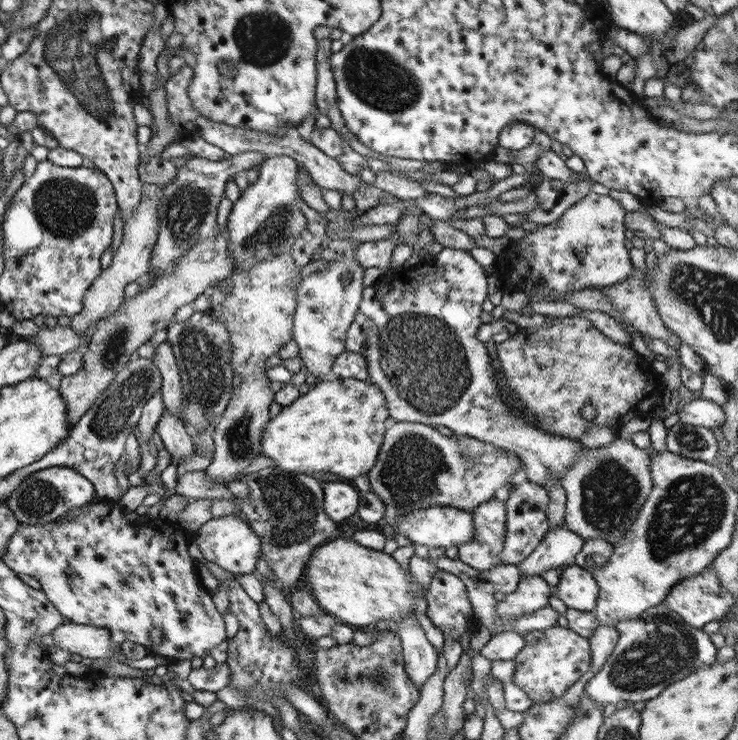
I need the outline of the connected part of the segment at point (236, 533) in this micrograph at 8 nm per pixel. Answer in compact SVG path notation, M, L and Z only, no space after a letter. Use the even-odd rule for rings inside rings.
M237 515L212 517L195 530L193 539L203 558L213 564L218 564L223 570L232 572L235 576L255 573L255 562L257 562L257 556L260 555L259 536Z

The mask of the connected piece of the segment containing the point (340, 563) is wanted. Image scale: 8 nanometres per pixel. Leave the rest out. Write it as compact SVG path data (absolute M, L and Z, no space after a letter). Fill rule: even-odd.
M338 537L332 541L322 544L315 550L311 551L309 558L304 562L304 568L305 576L307 576L306 584L310 588L312 597L316 600L321 610L325 613L333 615L337 618L338 622L341 622L345 625L367 626L368 624L371 624L371 622L376 623L378 620L387 620L393 623L395 620L405 618L408 614L410 614L410 612L414 613L416 609L420 609L415 602L416 596L412 594L407 587L408 583L413 579L411 573L406 573L404 568L390 554L385 554L383 551L368 549L367 547L357 544L355 541Z

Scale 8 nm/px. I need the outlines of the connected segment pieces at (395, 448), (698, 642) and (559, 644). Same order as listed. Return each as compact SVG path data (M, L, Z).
M391 422L375 466L367 482L383 502L383 520L396 526L404 513L430 506L451 506L467 511L490 500L497 488L507 484L522 468L522 461L511 452L467 435L441 436L423 423Z
M665 603L653 605L636 619L628 621L625 625L616 624L615 628L618 636L611 655L583 689L584 694L589 696L595 705L601 705L601 707L605 707L607 704L615 705L621 700L628 702L629 705L636 702L645 703L647 700L655 698L669 684L685 678L687 674L695 672L697 668L711 666L716 661L717 650L708 636L701 629L689 626L676 612L669 610Z
M559 625L525 633L525 644L513 659L515 669L510 681L521 688L532 703L559 700L563 692L590 669L588 640Z

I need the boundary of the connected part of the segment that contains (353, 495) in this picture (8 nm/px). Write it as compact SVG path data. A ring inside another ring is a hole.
M338 479L322 482L323 512L334 522L349 518L356 511L359 493L353 484ZM345 482L345 484L343 484Z

